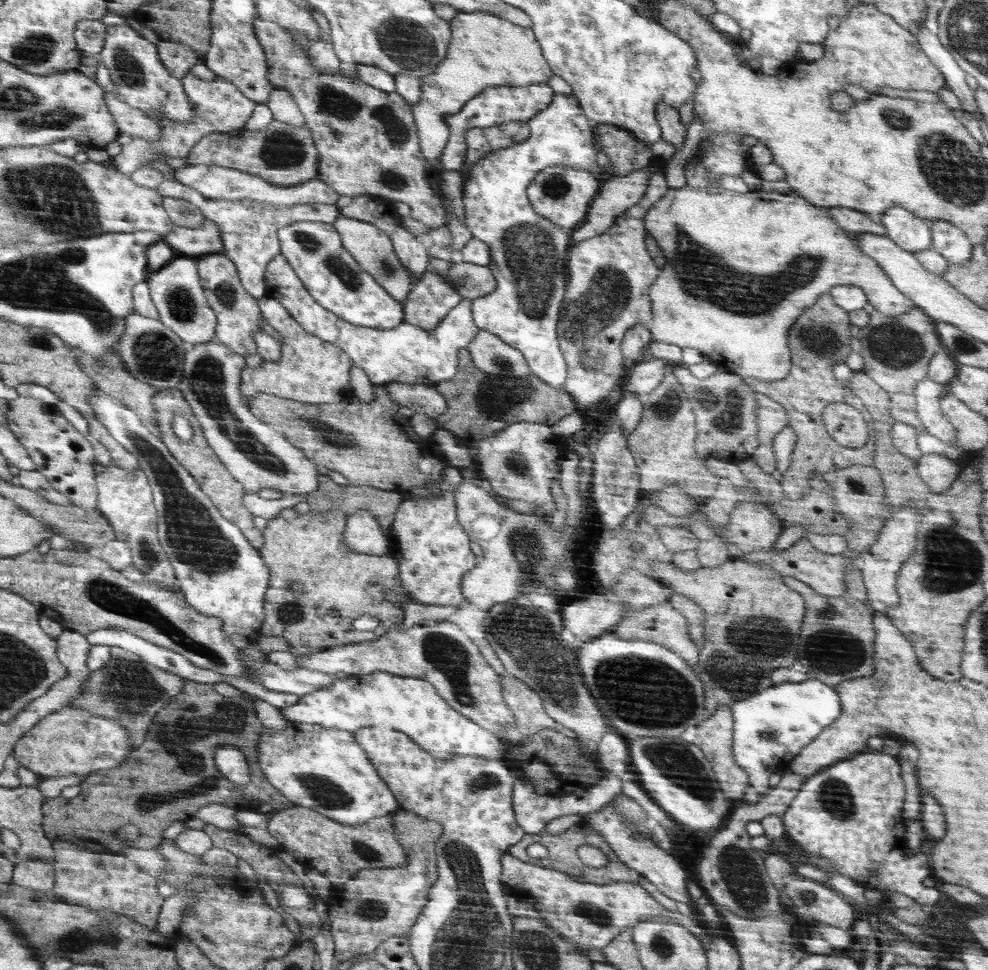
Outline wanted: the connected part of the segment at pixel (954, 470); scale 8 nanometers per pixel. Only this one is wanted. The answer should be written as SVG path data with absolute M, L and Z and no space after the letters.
M936 453L924 455L916 465L923 483L933 494L950 488L962 470L954 461Z

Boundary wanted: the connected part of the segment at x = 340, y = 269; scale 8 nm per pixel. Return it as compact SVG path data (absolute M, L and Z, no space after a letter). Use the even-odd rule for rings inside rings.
M300 221L289 224L277 232L282 256L292 260L292 268L304 276L308 292L320 300L326 309L331 309L350 324L377 329L391 329L403 323L403 302L397 301L368 273L343 247L342 236L334 224Z

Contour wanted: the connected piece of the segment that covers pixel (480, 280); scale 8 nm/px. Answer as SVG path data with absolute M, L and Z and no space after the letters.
M457 257L448 271L438 273L451 282L462 298L468 296L473 300L474 296L485 295L496 288L497 282L490 267L466 263Z

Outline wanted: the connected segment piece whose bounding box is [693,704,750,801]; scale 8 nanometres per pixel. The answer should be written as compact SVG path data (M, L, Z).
M727 704L720 705L714 714L710 714L697 726L693 742L704 753L705 759L712 765L715 777L724 796L731 801L738 801L744 796L745 788L750 786L749 776L735 763L734 759L734 713Z

